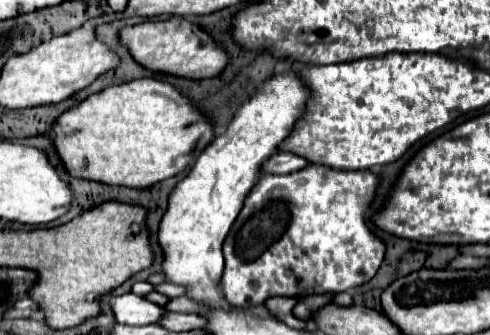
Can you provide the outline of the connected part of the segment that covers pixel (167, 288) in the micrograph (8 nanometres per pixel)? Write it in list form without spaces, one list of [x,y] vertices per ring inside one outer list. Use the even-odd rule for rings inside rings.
[[[162,283],[162,285],[156,285],[156,289],[158,289],[160,293],[164,293],[166,297],[170,297],[170,299],[180,297],[180,295],[184,295],[184,293],[186,293],[186,289],[184,289],[182,285],[172,285],[172,283]]]

